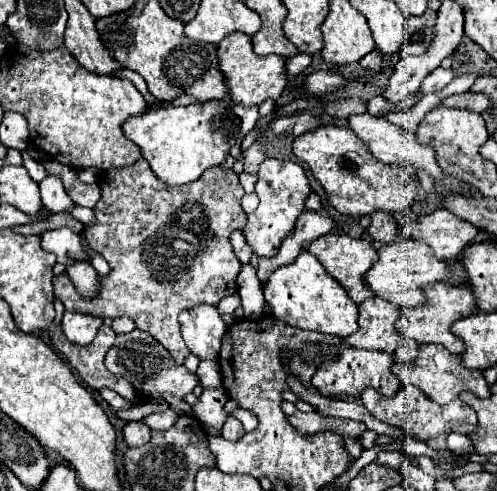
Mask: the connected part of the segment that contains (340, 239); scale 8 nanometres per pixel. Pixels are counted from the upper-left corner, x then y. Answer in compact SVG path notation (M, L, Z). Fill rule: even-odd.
M325 234L317 238L317 242L311 242L307 246L307 252L317 256L327 274L331 274L345 288L355 304L361 304L365 298L369 298L369 290L361 286L361 270L367 270L369 266L373 266L373 262L377 262L377 250L369 240L355 240L347 234Z

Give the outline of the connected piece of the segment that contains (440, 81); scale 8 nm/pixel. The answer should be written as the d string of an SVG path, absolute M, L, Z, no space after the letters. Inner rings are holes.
M437 68L437 70L433 70L433 72L431 72L423 82L421 82L419 92L421 92L421 94L439 92L439 90L443 90L451 80L453 80L453 72L451 72L451 70Z

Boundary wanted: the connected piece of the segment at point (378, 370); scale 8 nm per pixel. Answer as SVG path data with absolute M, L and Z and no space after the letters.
M343 346L341 358L337 358L337 362L325 362L325 366L319 366L315 376L311 378L311 384L325 398L337 398L337 396L359 398L365 388L373 388L383 396L393 396L399 390L399 382L397 376L389 372L391 366L393 366L393 358L389 358L389 354L385 352Z

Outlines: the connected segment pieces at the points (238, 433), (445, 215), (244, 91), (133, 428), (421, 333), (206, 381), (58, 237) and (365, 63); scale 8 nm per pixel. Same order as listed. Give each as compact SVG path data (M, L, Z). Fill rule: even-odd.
M229 416L229 420L227 420L227 422L223 424L223 428L221 428L221 436L223 436L225 440L235 442L235 440L239 440L243 434L245 434L245 430L243 430L241 422L239 422L237 418Z
M435 210L417 222L405 224L401 230L403 238L427 244L439 260L457 258L477 234L477 226L449 214L447 210Z
M231 34L223 38L221 44L217 46L217 58L219 70L225 78L225 86L233 104L261 106L265 100L277 100L287 86L285 60L277 58L275 54L257 58L257 54L253 54L253 44L247 34Z
M127 422L123 428L123 438L129 446L143 446L151 438L151 428L141 422Z
M449 282L427 284L427 286L421 286L421 290L425 294L425 304L417 306L417 308L405 308L395 322L397 332L405 338L415 340L417 344L441 344L451 354L461 354L461 350L463 350L461 340L451 334L451 326L459 318L467 318L467 316L477 312L475 298L473 298L471 290L465 286L453 286Z
M217 359L201 360L196 374L204 388L218 388L222 386L221 368Z
M59 228L59 230L47 230L41 234L41 246L45 252L53 252L57 256L57 262L63 266L69 266L77 260L91 260L85 252L79 234L75 234L71 228Z
M377 50L369 52L361 62L359 62L365 70L379 70L381 68L381 54Z

